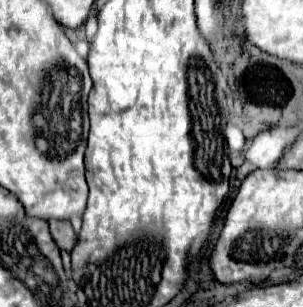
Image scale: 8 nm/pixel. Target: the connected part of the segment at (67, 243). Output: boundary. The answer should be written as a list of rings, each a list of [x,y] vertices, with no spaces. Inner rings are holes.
[[[50,222],[50,234],[60,250],[72,252],[76,246],[76,234],[70,222]]]

